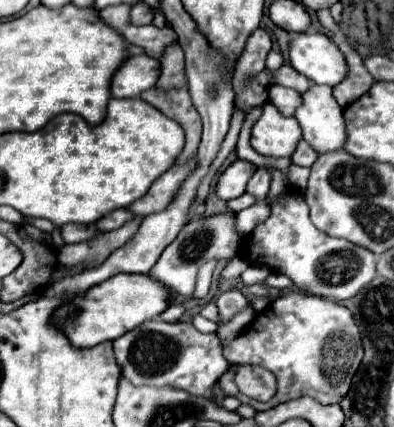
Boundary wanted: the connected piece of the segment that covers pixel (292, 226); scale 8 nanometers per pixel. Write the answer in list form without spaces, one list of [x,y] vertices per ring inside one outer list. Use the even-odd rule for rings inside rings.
[[[295,190],[289,202],[271,204],[271,216],[245,238],[239,254],[247,262],[255,262],[257,256],[259,262],[289,276],[293,284],[303,292],[331,298],[337,302],[359,294],[375,278],[377,262],[373,252],[361,246],[353,246],[343,238],[333,238],[317,230],[309,220],[305,200],[299,194],[295,194]]]

